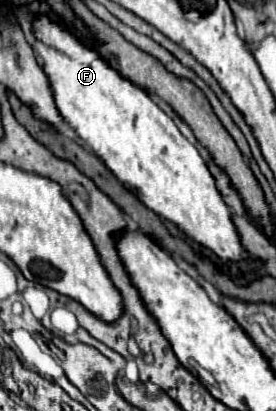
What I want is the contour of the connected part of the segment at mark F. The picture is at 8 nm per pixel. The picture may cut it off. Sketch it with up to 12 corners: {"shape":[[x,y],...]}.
{"shape":[[34,19],[64,121],[148,209],[248,257],[208,161],[138,85]]}

